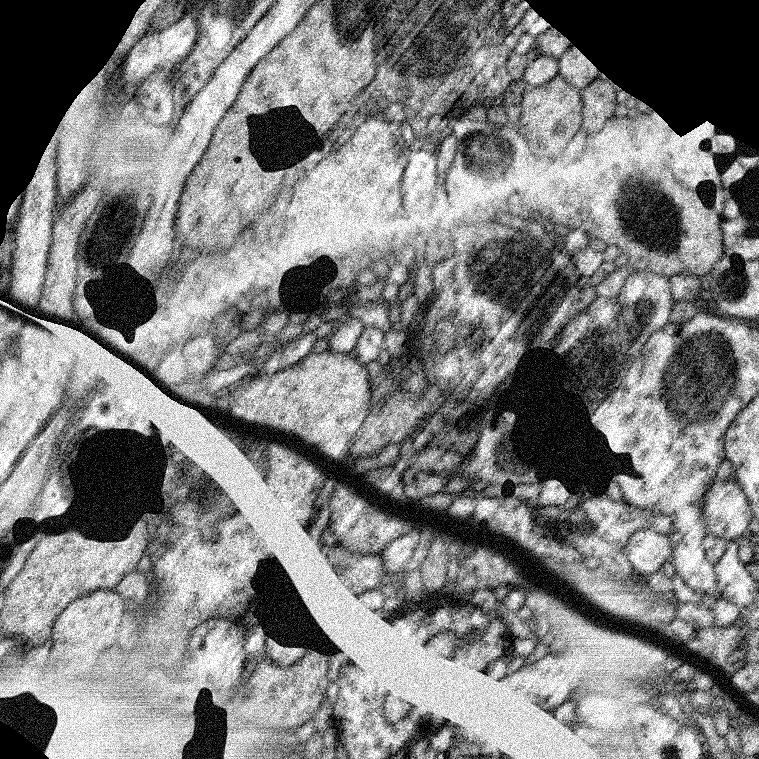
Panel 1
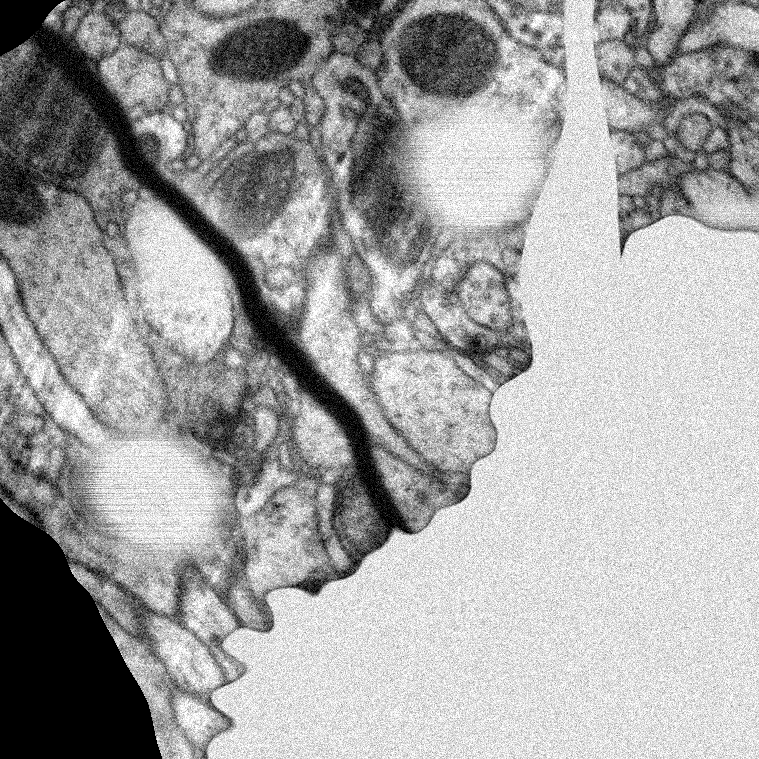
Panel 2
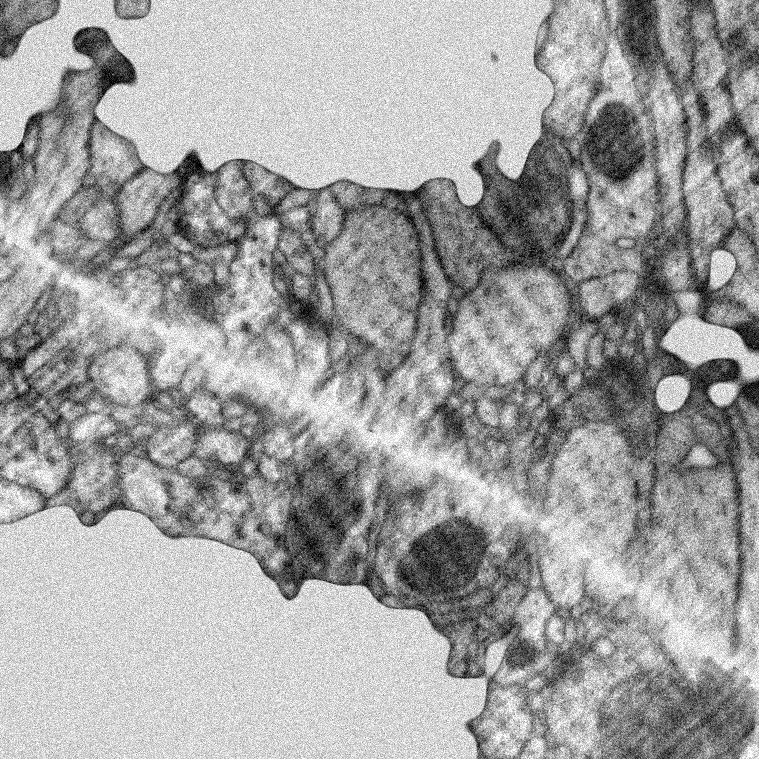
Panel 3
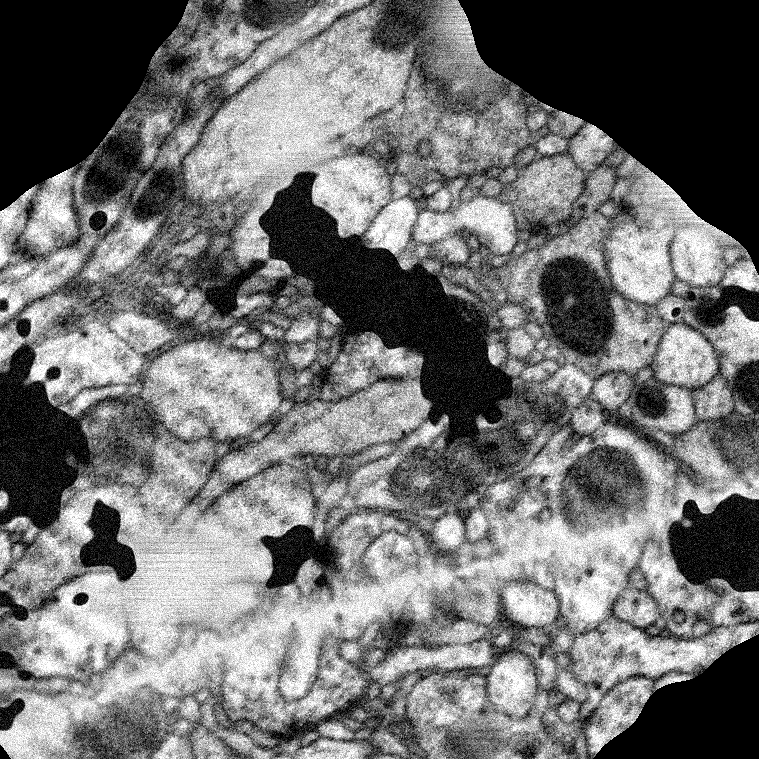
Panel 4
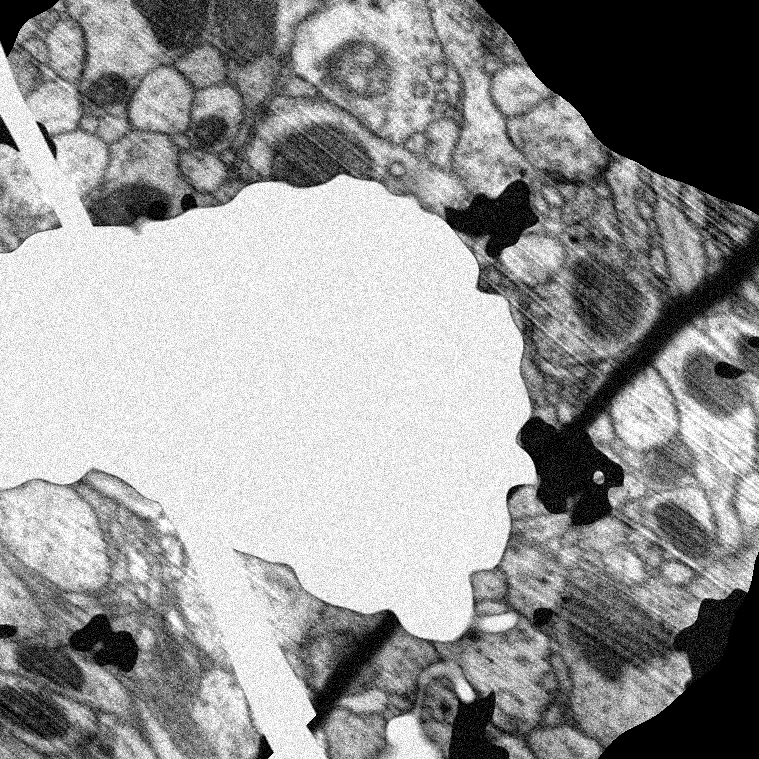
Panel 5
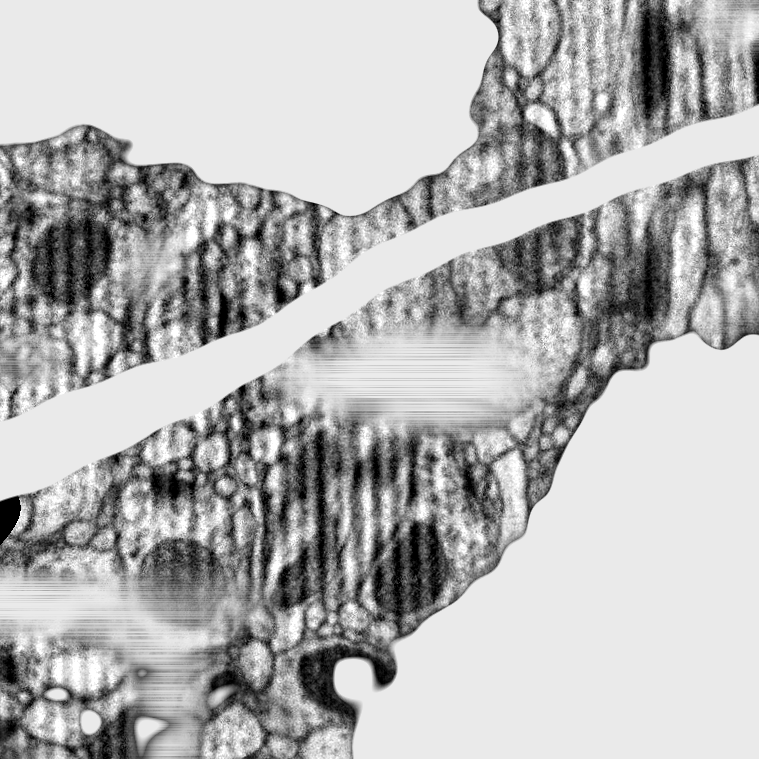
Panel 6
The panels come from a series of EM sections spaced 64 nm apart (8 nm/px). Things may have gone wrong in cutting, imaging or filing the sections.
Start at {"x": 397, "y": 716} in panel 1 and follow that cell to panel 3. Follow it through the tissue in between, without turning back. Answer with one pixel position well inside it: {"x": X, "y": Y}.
{"x": 246, "y": 306}

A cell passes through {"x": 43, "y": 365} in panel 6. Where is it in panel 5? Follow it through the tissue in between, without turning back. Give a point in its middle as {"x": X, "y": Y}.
{"x": 491, "y": 168}

